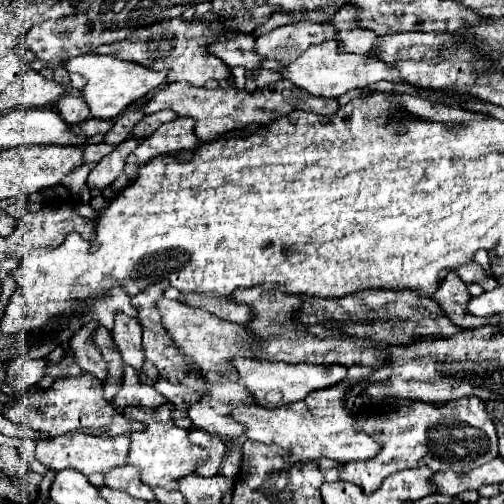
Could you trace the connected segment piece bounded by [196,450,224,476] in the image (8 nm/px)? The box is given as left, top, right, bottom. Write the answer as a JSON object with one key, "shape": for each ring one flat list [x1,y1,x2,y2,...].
{"shape":[[216,450,216,456,212,456,204,466,200,466,196,472,202,474,202,476,216,476,220,474,220,462,222,462,222,456,224,456,224,450]]}

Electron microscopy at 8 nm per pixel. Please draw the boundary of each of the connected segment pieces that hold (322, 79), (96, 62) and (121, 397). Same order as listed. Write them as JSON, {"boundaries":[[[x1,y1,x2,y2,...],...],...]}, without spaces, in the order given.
{"boundaries":[[[328,40,324,44,310,46,294,64,288,64,280,74,286,80,290,80,292,84,296,84,298,88,302,88,314,96,322,96,322,98,338,98,354,88,366,88,380,80,404,84,404,78,400,76,400,72,396,68,390,68,390,64,386,64,382,60,342,52,338,40]],[[92,54,76,56,76,58,70,58,64,64,64,68,68,72,82,74,88,80,86,86,80,90,80,94,88,102,94,118,114,118,114,116,122,114,134,102,142,100,152,90,166,84,166,70,156,72,156,70,144,68,136,62,120,60,120,58,114,58,114,56,92,56]],[[124,368,124,380,122,386,114,398,114,408,128,408,128,406,146,406,146,408,158,408,166,404,166,398,160,396,152,386,144,384,138,376,134,378,134,368]]]}

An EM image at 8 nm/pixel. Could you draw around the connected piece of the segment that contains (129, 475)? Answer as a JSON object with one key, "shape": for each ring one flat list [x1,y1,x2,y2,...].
{"shape":[[134,466,116,468,116,470,112,470,110,474,106,474,104,478,106,478,108,488,124,490,124,492,128,492,130,496,140,498,140,500,146,500,146,502,154,502,154,500,156,500,152,488,146,486,146,484,142,484,142,480,140,480,140,470,134,468]]}

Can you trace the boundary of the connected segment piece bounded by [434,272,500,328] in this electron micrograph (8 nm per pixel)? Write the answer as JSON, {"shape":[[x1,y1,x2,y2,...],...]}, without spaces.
{"shape":[[450,272,444,284,434,292,434,302,438,302,440,308,448,314,448,318,454,320,454,324,458,324,460,328,478,328,484,324,494,326,500,322,500,316,486,316,486,318,472,316,466,310,470,298,472,296,468,292,468,286,458,278,456,272]]}

